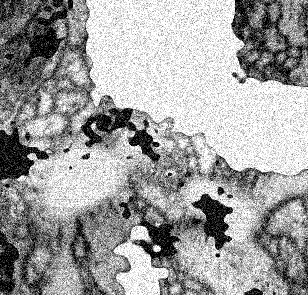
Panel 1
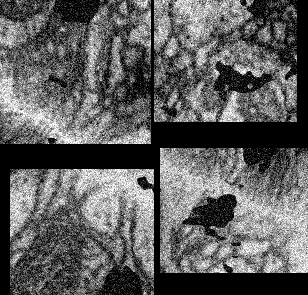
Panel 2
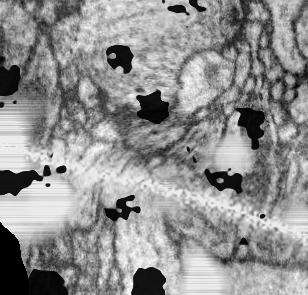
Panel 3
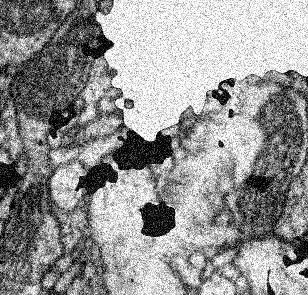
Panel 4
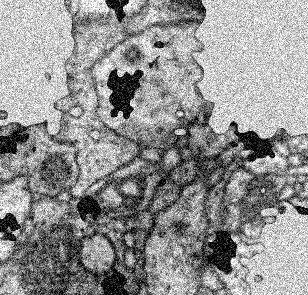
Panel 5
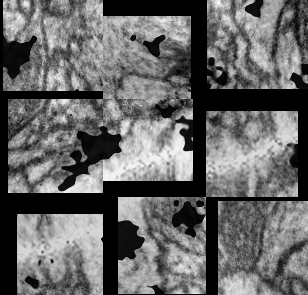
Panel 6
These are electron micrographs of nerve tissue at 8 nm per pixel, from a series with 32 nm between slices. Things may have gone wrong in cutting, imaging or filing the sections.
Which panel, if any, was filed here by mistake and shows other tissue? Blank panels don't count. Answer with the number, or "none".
5

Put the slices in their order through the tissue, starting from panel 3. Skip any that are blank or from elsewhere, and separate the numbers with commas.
3, 1, 6, 4, 2

